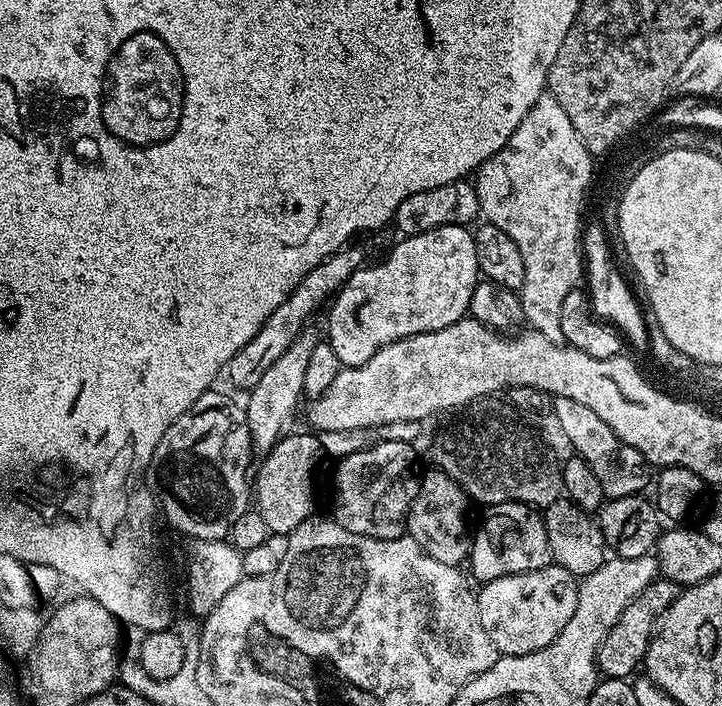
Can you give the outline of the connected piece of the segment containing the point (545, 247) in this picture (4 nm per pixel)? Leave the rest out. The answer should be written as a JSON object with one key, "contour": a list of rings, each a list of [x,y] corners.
{"contour":[[[551,94],[537,98],[534,106],[522,118],[518,130],[510,142],[498,154],[481,164],[474,176],[476,193],[480,199],[480,211],[489,224],[506,230],[510,238],[522,250],[522,262],[526,262],[526,278],[518,289],[520,312],[528,319],[527,327],[533,332],[546,334],[550,342],[565,343],[560,317],[560,299],[576,279],[579,267],[576,259],[576,214],[580,203],[581,189],[588,179],[588,157],[585,156],[583,140],[574,130],[574,122],[562,110]]]}

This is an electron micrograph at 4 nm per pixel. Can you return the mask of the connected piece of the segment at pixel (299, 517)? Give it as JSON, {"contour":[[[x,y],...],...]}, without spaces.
{"contour":[[[297,430],[290,436],[284,436],[261,459],[264,461],[261,462],[260,469],[258,469],[259,464],[255,469],[254,508],[255,511],[262,514],[262,519],[266,521],[269,533],[287,536],[289,532],[294,531],[298,526],[302,526],[302,522],[313,519],[315,512],[312,511],[316,508],[316,467],[320,464],[321,437],[311,431],[308,432]]]}

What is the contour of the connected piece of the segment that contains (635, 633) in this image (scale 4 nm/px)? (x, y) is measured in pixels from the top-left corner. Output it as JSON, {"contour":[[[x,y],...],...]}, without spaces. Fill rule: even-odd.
{"contour":[[[657,578],[642,595],[630,602],[630,606],[626,606],[626,610],[622,610],[618,622],[596,649],[596,666],[605,677],[622,680],[631,677],[631,672],[643,665],[644,655],[647,654],[650,642],[656,634],[661,616],[681,591],[682,588],[675,582]]]}

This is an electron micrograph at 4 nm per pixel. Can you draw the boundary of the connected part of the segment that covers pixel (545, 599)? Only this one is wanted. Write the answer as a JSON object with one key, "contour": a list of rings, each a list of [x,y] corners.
{"contour":[[[559,566],[530,570],[494,578],[479,589],[476,605],[482,626],[490,634],[500,656],[521,656],[540,652],[562,634],[570,614],[574,614],[578,584],[571,572]]]}

